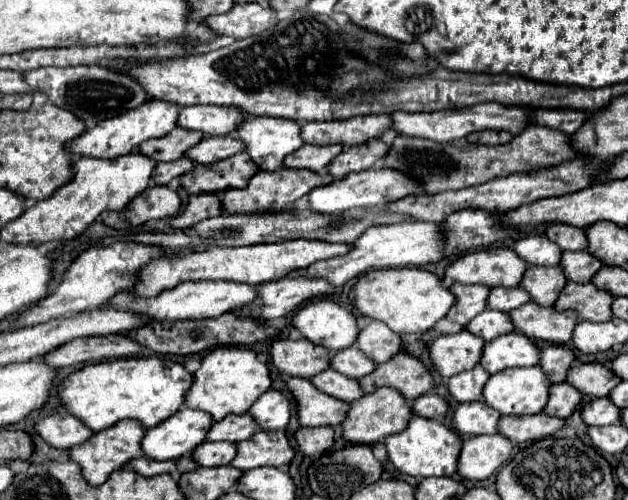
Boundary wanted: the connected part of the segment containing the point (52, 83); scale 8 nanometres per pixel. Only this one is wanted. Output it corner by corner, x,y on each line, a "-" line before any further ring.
73,66
73,68
35,68
23,74
23,80
33,92
41,92
47,100
59,108
71,110
75,116
95,126
101,120
113,118
125,110
141,106
147,100
145,90
137,86
129,76
117,74
105,66

